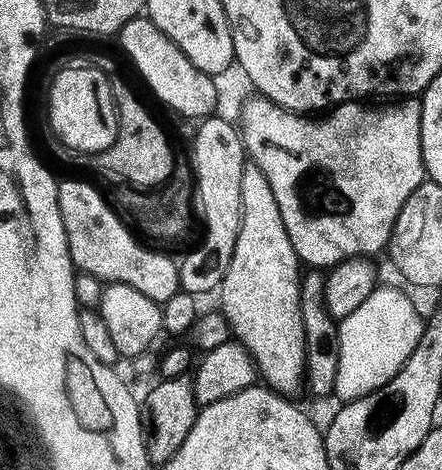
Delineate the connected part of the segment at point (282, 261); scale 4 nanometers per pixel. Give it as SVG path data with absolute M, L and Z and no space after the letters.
M247 165L240 177L240 205L242 206L242 224L236 237L236 249L232 253L232 261L222 278L220 311L225 315L230 326L231 336L242 344L254 366L258 369L261 382L271 391L287 397L293 391L302 391L306 378L306 338L302 324L300 309L300 260L292 249L292 241L288 237L288 229L284 229L284 217L280 217L280 205L276 205L276 196L272 193L272 185L268 185L268 177L253 165Z

